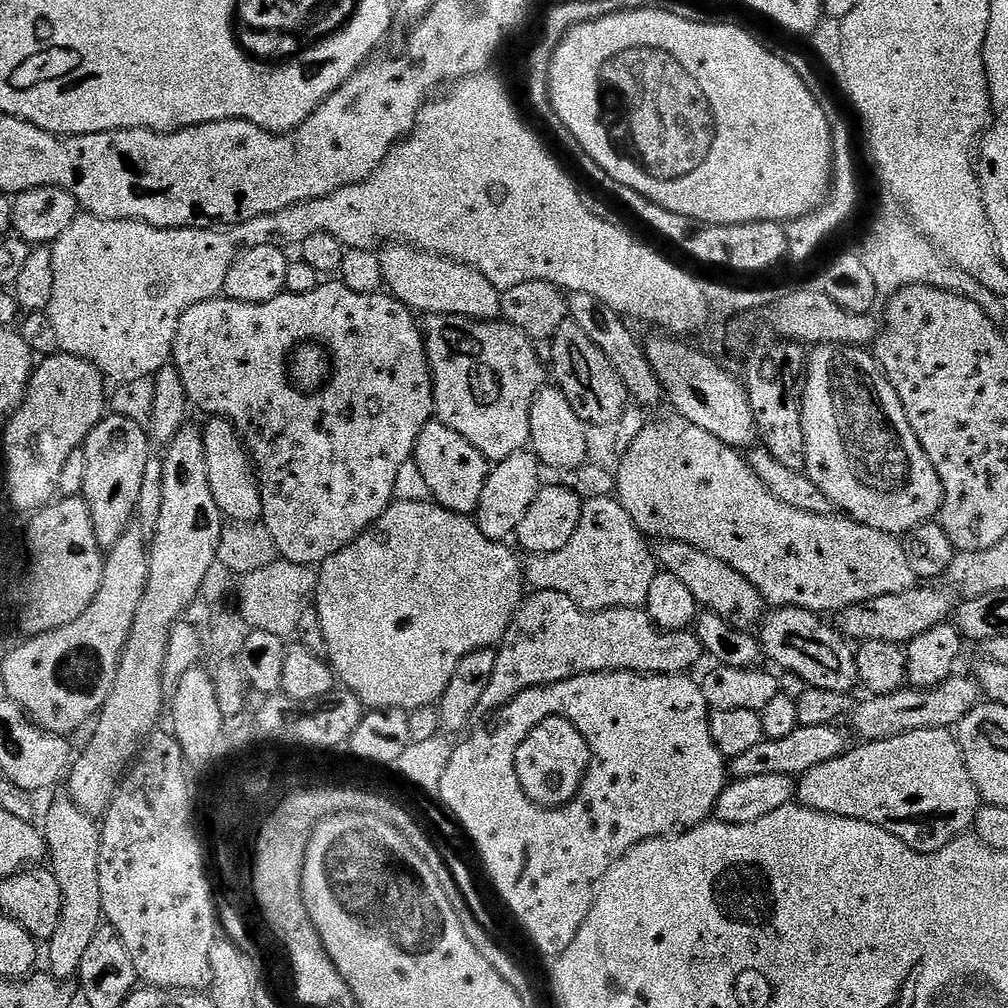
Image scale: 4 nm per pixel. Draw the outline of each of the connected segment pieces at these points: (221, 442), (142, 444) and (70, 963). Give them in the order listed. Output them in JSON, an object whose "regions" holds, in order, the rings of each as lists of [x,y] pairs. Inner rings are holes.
{"regions":[[[[212,418],[209,421],[208,425],[203,425],[202,431],[206,446],[206,468],[210,474],[210,490],[214,493],[214,502],[218,502],[218,510],[229,521],[242,524],[259,521],[262,517],[262,494],[252,457],[232,423],[223,418]]],[[[108,414],[98,426],[94,426],[94,430],[90,430],[87,440],[82,445],[86,454],[86,482],[82,495],[84,501],[90,506],[90,518],[94,522],[98,542],[101,548],[105,550],[115,546],[137,515],[142,480],[145,477],[146,464],[150,459],[148,442],[150,443],[150,436],[144,426],[131,421],[130,418]]],[[[67,795],[53,802],[44,824],[42,831],[50,870],[63,892],[62,918],[58,930],[48,941],[48,968],[57,980],[68,982],[79,973],[92,938],[104,924],[101,872],[98,868],[98,862],[101,861],[101,827],[95,817],[81,810]]]]}

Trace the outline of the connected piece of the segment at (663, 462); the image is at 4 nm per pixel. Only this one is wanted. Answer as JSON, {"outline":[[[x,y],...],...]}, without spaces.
{"outline":[[[679,418],[661,424],[648,422],[626,450],[615,473],[615,497],[630,514],[641,533],[649,534],[656,524],[665,537],[681,540],[726,562],[749,580],[772,606],[805,608],[817,614],[839,614],[843,608],[913,587],[918,578],[907,564],[904,545],[885,532],[860,524],[844,514],[806,514],[786,506],[749,466],[737,449],[724,444],[706,430],[686,426]]]}

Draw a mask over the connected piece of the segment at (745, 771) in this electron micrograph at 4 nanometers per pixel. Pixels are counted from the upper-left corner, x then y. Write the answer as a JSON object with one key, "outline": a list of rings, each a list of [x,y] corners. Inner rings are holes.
{"outline":[[[830,724],[800,726],[794,730],[794,734],[786,734],[786,738],[777,740],[766,738],[762,742],[758,742],[758,746],[746,750],[746,754],[731,757],[731,779],[758,778],[761,774],[786,774],[793,778],[799,778],[804,773],[814,770],[814,766],[822,766],[822,762],[830,762],[830,758],[838,758],[842,753],[848,751],[850,747],[849,733],[845,732],[840,729],[840,726]]]}

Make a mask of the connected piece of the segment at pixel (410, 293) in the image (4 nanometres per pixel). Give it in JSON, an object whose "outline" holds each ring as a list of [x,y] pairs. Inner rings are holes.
{"outline":[[[404,242],[389,243],[383,251],[379,253],[379,258],[384,288],[413,312],[430,316],[465,316],[468,320],[489,322],[501,315],[501,289],[495,288],[490,278],[469,264],[460,264],[457,260],[449,260],[446,256]]]}

